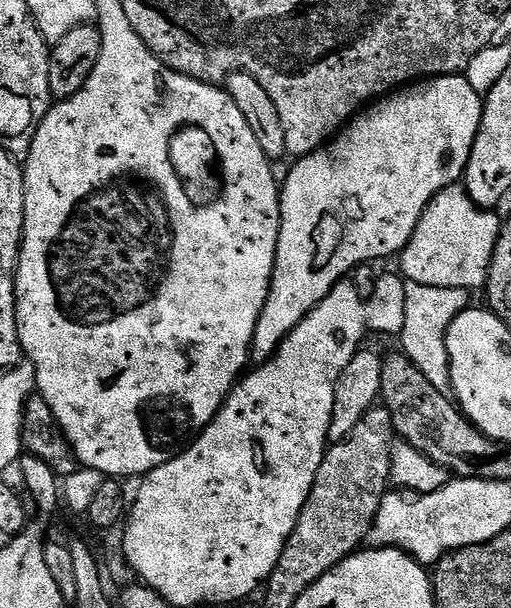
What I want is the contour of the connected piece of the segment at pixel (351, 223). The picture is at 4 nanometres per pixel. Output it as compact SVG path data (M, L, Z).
M465 74L440 75L427 77L421 81L415 81L407 86L397 88L388 95L375 99L365 109L358 112L329 143L313 151L310 155L303 155L291 166L288 173L288 181L281 184L280 198L282 200L282 224L278 234L278 248L276 249L276 261L274 262L274 279L270 282L268 301L260 313L260 321L256 321L256 333L249 340L248 355L255 364L261 365L278 351L278 346L304 321L304 317L328 293L337 283L343 282L353 272L354 268L373 264L373 259L386 259L389 255L397 256L410 243L412 233L420 221L427 205L434 200L444 189L455 186L465 176L468 157L472 153L472 145L476 141L476 133L482 124L483 96L468 85Z

